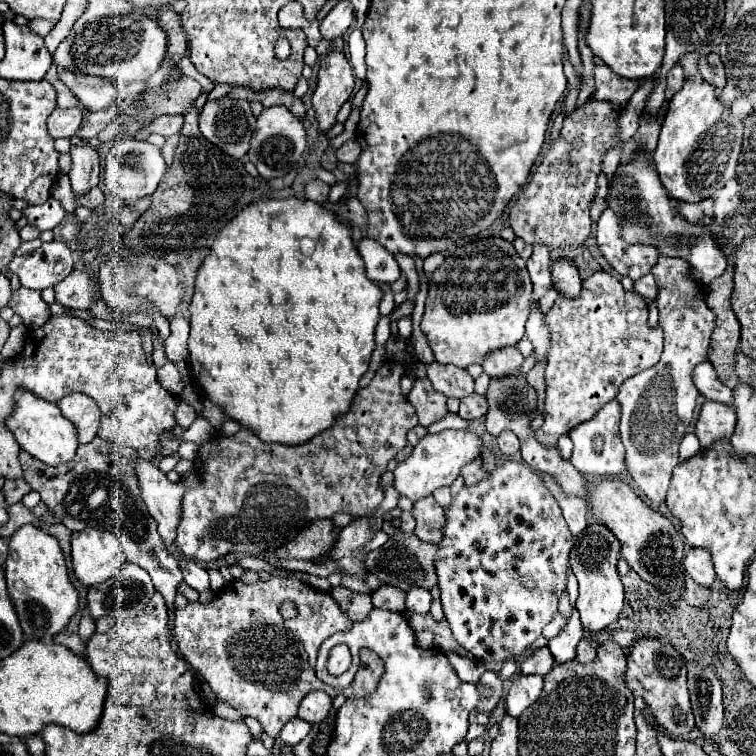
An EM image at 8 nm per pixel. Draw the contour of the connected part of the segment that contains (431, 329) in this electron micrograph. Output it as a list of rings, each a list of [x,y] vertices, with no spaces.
[[[484,238],[460,246],[456,254],[446,258],[444,264],[432,274],[432,282],[428,288],[426,300],[436,300],[436,304],[432,302],[432,306],[426,308],[422,318],[422,332],[428,338],[434,358],[440,364],[454,364],[466,368],[470,364],[480,364],[484,356],[492,350],[516,346],[518,340],[524,336],[526,318],[530,316],[530,296],[532,284],[526,270],[526,262],[518,256],[510,242],[502,238]]]

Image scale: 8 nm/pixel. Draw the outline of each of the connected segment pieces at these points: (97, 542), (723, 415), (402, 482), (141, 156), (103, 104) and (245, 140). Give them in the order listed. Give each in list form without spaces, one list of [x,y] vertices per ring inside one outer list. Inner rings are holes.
[[[82,530],[72,538],[74,574],[84,586],[116,576],[126,562],[120,542],[108,530]]]
[[[704,402],[698,422],[696,422],[696,438],[702,448],[708,448],[716,440],[730,440],[736,426],[736,410],[734,406],[726,406],[720,402]]]
[[[446,430],[440,434],[426,434],[412,450],[410,458],[400,462],[394,470],[394,486],[402,496],[408,496],[412,502],[430,496],[436,488],[452,486],[458,478],[462,466],[470,464],[482,454],[482,440],[474,430]]]
[[[118,140],[106,158],[106,186],[112,194],[124,200],[138,200],[154,194],[164,172],[164,158],[158,148],[140,140]]]
[[[70,70],[60,72],[60,80],[78,96],[78,100],[90,112],[104,110],[116,102],[116,90],[108,78],[90,78],[88,74],[78,74]]]
[[[218,98],[200,110],[202,136],[234,158],[244,158],[250,148],[256,118],[248,100]]]

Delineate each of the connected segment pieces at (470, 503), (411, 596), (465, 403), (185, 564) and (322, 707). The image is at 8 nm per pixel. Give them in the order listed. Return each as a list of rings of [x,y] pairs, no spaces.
[[[506,460],[498,464],[484,482],[464,486],[446,508],[442,542],[434,558],[444,618],[460,646],[484,662],[504,662],[514,656],[526,656],[534,640],[542,636],[544,626],[558,612],[558,600],[568,584],[570,548],[572,534],[558,502],[542,484],[540,474],[526,464]]]
[[[412,588],[406,594],[406,608],[412,610],[412,612],[428,614],[430,602],[432,602],[432,596],[430,596],[430,592],[426,588]]]
[[[470,394],[466,398],[460,400],[460,410],[458,410],[458,416],[464,418],[464,420],[476,420],[476,418],[482,418],[486,414],[486,398],[484,396],[478,396],[478,394]]]
[[[182,558],[180,560],[180,566],[182,566],[182,574],[184,574],[184,582],[188,586],[192,586],[194,590],[202,592],[202,590],[210,590],[210,578],[208,578],[208,572],[198,566],[194,560],[190,558]]]
[[[310,692],[304,696],[304,700],[300,702],[300,710],[298,710],[298,718],[310,722],[310,724],[316,724],[316,722],[322,722],[328,712],[332,710],[332,698],[326,694],[326,692]]]

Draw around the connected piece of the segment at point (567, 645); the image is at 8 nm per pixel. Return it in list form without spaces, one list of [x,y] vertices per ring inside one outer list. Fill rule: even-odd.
[[[574,610],[572,616],[568,618],[568,624],[566,628],[552,640],[548,640],[548,648],[552,650],[554,654],[554,660],[558,664],[564,664],[564,662],[570,662],[574,660],[576,656],[576,644],[584,638],[584,628],[580,624],[580,618],[578,618],[578,612]]]

